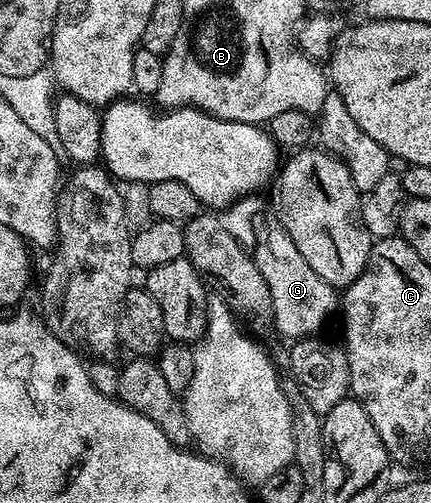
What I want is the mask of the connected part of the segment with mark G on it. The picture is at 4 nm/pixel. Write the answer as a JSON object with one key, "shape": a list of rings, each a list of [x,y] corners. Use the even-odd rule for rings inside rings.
{"shape":[[[260,196],[240,198],[237,202],[232,202],[229,206],[224,207],[219,219],[222,228],[226,228],[226,232],[230,232],[230,236],[234,236],[240,241],[242,248],[254,260],[258,272],[262,272],[262,280],[266,280],[266,288],[270,288],[270,300],[272,301],[270,318],[271,321],[276,321],[277,328],[288,337],[288,340],[299,340],[319,335],[323,331],[320,329],[331,320],[332,313],[335,310],[337,313],[337,287],[322,280],[322,276],[318,276],[318,272],[314,272],[314,268],[310,268],[310,264],[306,264],[302,252],[298,252],[294,240],[290,240],[286,228],[282,228],[282,224],[270,209],[269,203],[265,199],[263,202]]]}

